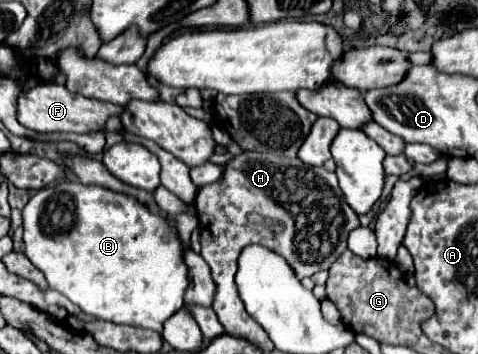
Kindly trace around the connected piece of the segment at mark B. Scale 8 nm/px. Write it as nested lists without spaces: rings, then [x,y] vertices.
[[[64,180],[38,190],[24,206],[22,220],[28,260],[46,276],[48,288],[64,294],[86,314],[160,332],[164,320],[184,306],[188,268],[184,264],[184,244],[172,216],[152,214],[146,204],[128,194]]]

